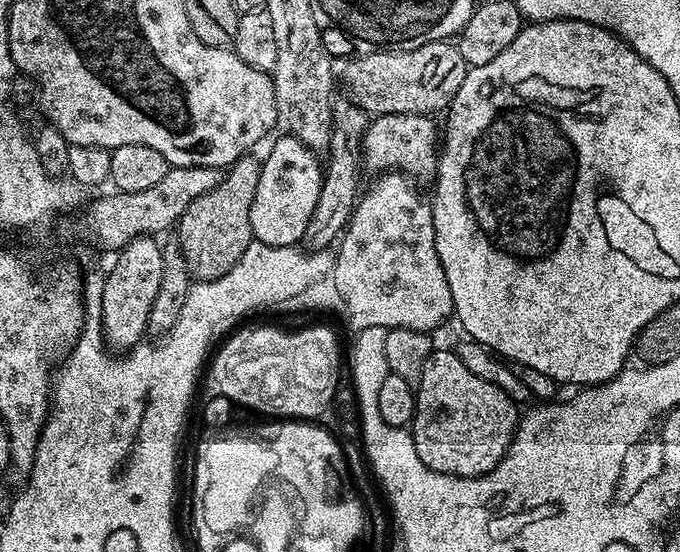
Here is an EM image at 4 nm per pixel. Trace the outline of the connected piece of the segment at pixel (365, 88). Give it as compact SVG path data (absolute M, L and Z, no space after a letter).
M448 40L426 42L414 50L368 50L365 53L365 56L360 56L345 66L344 84L348 87L347 95L352 103L373 117L390 114L432 116L436 112L443 113L451 104L454 94L458 94L458 86L462 86L462 78L466 78L470 67L462 58L459 47Z

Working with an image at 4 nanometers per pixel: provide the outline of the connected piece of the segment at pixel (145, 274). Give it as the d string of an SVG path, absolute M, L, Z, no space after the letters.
M139 236L136 240L129 240L122 248L116 272L108 282L108 289L103 299L103 309L100 312L102 335L109 345L116 350L127 350L136 347L145 339L150 318L150 306L154 306L154 298L158 295L158 282L162 282L162 248L153 237Z

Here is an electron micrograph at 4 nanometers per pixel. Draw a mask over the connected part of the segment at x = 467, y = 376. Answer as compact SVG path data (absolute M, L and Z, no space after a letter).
M433 351L421 370L419 383L415 385L416 412L412 415L410 431L418 458L435 472L445 472L451 476L481 476L498 466L512 444L512 437L518 423L517 401L512 400L498 386L482 382L475 374L470 374L466 366L456 357L455 351Z

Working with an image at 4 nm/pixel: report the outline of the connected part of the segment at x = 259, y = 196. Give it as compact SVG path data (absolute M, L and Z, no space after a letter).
M284 134L281 140L273 142L268 157L263 157L260 165L258 190L254 190L254 202L250 206L250 226L255 243L291 248L303 241L324 181L322 160L320 164L316 156L319 155L313 149L291 134Z

